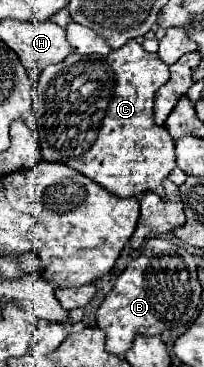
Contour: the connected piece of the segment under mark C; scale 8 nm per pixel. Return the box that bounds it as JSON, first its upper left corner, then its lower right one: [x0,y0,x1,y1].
[25,40,177,198]

